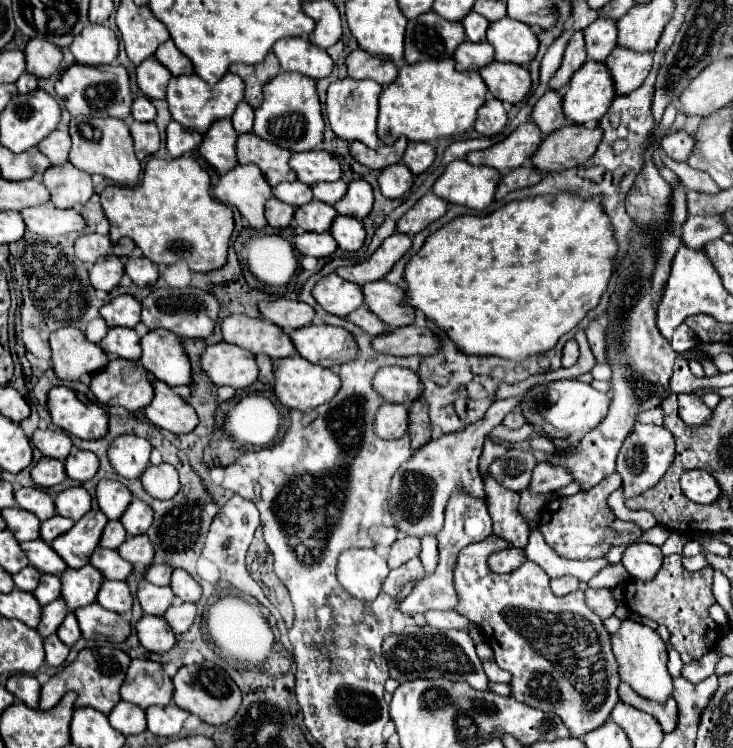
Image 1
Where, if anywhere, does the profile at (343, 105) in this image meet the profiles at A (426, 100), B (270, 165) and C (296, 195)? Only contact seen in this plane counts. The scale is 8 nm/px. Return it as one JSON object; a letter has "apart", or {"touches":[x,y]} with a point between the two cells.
{"A":{"touches":[377,116]},"B":"apart","C":"apart"}

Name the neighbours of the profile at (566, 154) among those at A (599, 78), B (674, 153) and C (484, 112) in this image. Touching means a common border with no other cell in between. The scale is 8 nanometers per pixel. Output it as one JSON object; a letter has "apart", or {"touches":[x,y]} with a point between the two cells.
{"A":{"touches":[583,123]},"B":"apart","C":"apart"}

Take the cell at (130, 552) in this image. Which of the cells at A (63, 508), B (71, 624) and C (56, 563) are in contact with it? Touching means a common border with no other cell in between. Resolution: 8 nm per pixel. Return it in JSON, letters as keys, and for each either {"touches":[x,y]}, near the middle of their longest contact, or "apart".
{"A":"apart","B":"apart","C":"apart"}

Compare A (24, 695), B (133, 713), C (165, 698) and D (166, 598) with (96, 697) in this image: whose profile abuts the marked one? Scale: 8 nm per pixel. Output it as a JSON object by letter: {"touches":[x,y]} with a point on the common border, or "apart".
{"A":{"touches":[39,697]},"B":{"touches":[114,706]},"C":{"touches":[124,679]},"D":"apart"}

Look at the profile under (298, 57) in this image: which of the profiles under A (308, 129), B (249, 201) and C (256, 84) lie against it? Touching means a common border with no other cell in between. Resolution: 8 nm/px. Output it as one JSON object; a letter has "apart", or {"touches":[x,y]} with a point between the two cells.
{"A":{"touches":[300,73]},"B":"apart","C":{"touches":[278,59]}}

